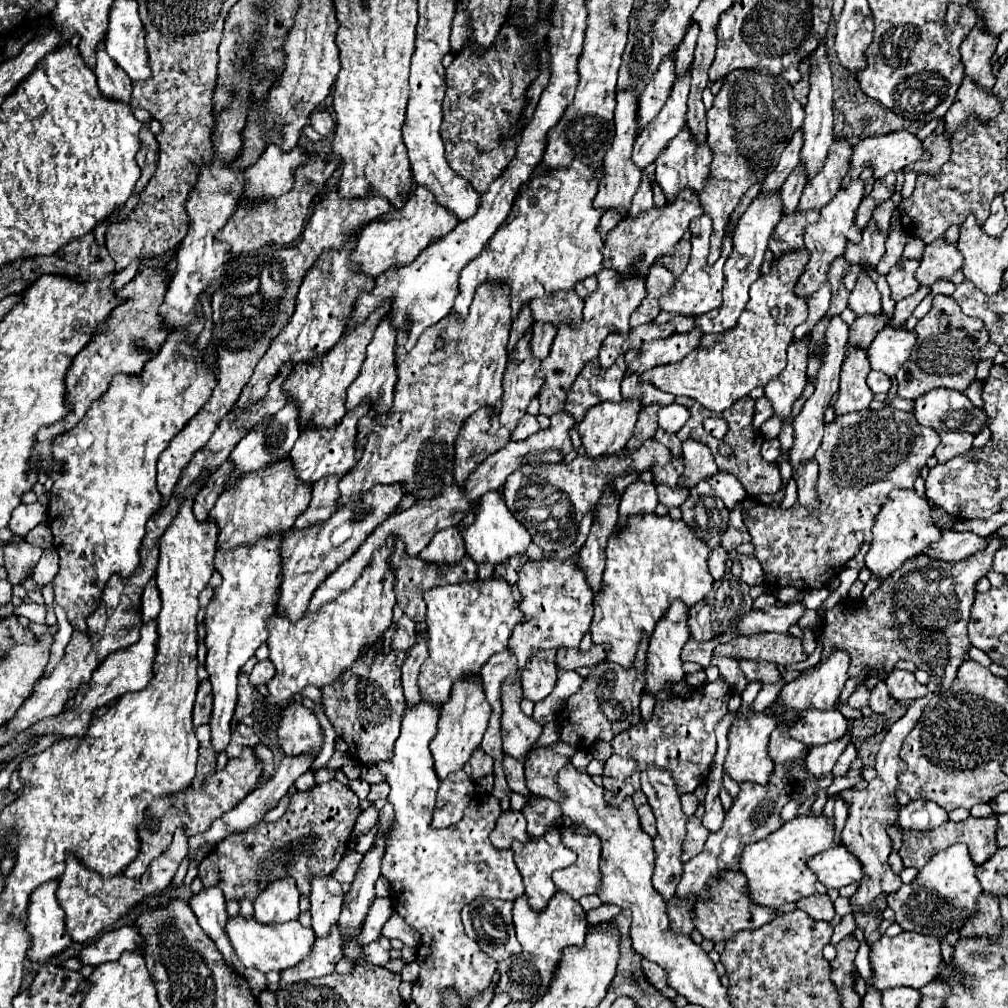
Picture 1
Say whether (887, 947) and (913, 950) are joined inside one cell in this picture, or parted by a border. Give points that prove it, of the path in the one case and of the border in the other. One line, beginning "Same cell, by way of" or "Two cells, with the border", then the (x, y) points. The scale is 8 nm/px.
Same cell, by way of (895, 955)

